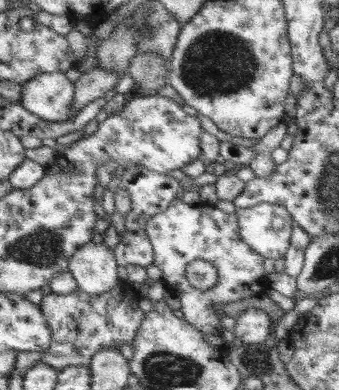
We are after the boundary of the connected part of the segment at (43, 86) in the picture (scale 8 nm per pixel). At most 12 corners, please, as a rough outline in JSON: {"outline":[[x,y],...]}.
{"outline":[[43,73],[23,104],[50,123],[77,119],[76,84]]}

